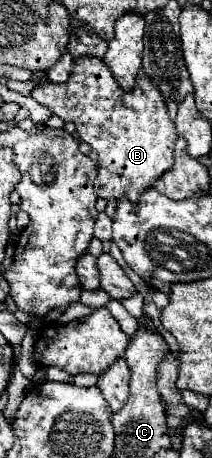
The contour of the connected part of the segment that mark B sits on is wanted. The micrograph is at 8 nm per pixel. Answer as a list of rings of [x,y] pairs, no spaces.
[[[95,57],[75,59],[73,73],[65,85],[49,83],[33,87],[31,97],[51,109],[63,121],[75,123],[81,141],[97,151],[99,175],[95,179],[95,193],[101,199],[129,199],[139,203],[139,197],[153,187],[153,183],[173,167],[173,147],[177,131],[169,119],[167,105],[159,97],[159,89],[139,73],[131,93],[119,89],[107,65]]]

